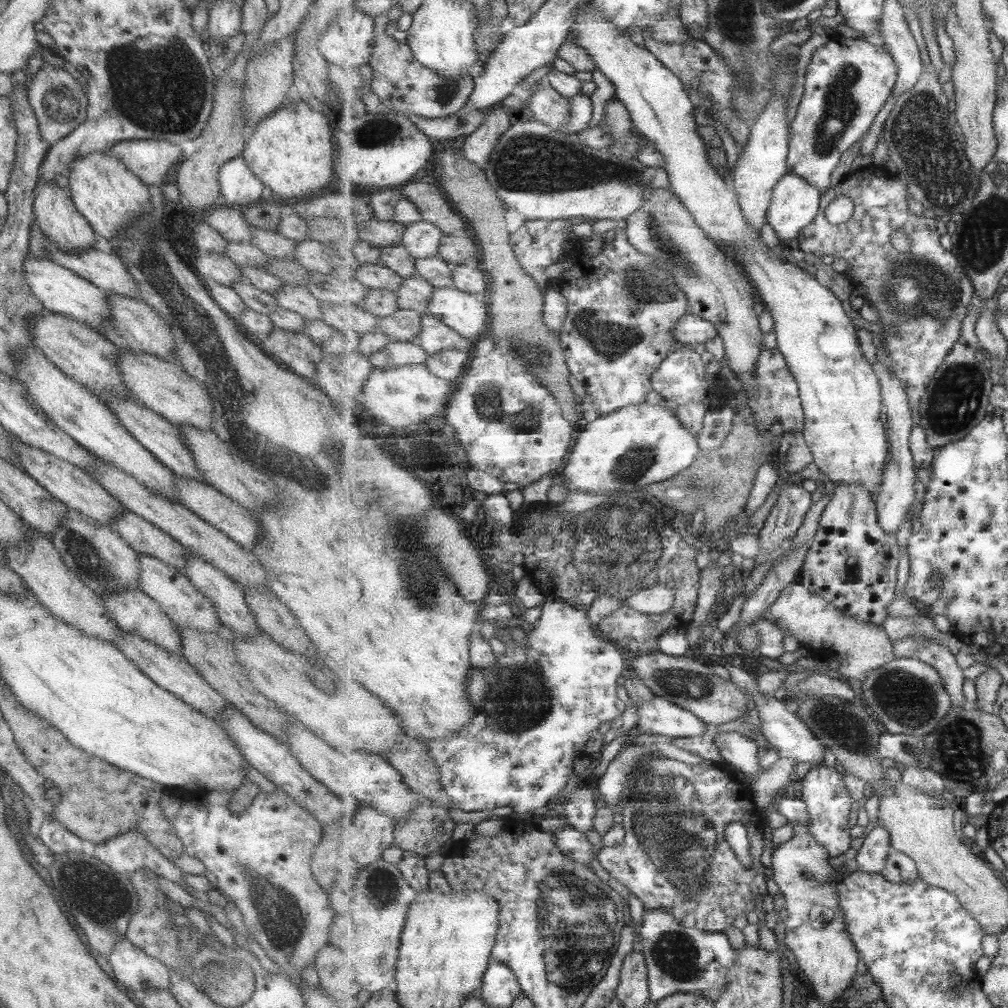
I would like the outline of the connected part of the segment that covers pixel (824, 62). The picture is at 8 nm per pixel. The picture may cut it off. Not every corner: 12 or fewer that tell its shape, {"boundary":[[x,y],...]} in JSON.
{"boundary":[[832,35],[791,122],[791,172],[833,189],[898,82],[887,47]]}

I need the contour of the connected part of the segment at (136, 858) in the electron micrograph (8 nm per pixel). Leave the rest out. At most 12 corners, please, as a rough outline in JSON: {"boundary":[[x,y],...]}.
{"boundary":[[142,834],[96,845],[94,855],[116,872],[148,867],[187,886],[187,875]]}

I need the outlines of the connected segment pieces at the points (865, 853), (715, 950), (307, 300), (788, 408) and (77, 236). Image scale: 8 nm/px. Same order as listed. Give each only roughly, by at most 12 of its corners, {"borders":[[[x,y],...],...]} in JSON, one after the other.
{"borders":[[[879,823],[865,836],[858,868],[880,874],[894,852],[892,835]],[[645,910],[651,1000],[718,1002],[739,954],[728,933]],[[283,284],[279,307],[322,321],[322,306],[304,286]],[[763,346],[748,405],[758,429],[804,430],[801,386],[780,349]],[[38,184],[35,223],[60,250],[95,247],[70,190]]]}

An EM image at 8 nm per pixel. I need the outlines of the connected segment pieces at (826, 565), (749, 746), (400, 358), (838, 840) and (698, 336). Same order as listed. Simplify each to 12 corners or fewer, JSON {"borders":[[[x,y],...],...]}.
{"borders":[[[838,484],[800,572],[850,618],[883,625],[899,538]],[[738,731],[715,744],[736,773],[760,775],[758,742]],[[395,341],[380,350],[380,369],[420,365],[430,361],[419,341]],[[836,767],[802,782],[812,836],[831,857],[852,849],[852,792]],[[688,314],[676,326],[678,344],[692,347],[720,336],[704,318]]]}

